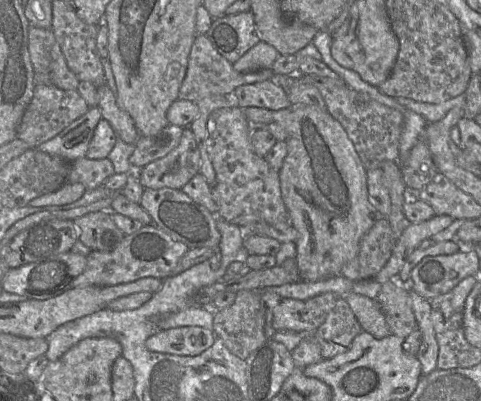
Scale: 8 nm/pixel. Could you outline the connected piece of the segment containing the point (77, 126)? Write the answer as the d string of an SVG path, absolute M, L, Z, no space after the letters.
M91 107L84 115L74 120L59 134L40 144L36 149L57 155L66 161L86 157L95 128L102 118L98 107Z

